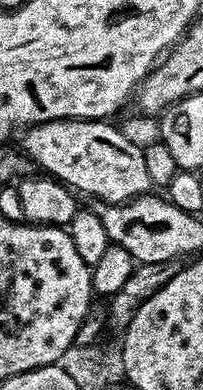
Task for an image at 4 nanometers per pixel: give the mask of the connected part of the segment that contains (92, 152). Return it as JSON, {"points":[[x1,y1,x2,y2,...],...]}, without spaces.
{"points":[[52,120,46,124,35,124,31,128,24,129,22,136,25,137,22,138,22,145,20,144,20,147,23,149,24,155,28,157,32,163,34,160,34,162,41,167,38,169,40,169,44,175,53,176,57,180,60,180,61,183,69,185,74,193,82,194,81,192,86,192,87,195,94,196,94,201,104,202,106,204,126,204,129,201,134,201,137,197,144,197,146,193,153,188,151,178,147,178,147,165,143,163,142,145,140,143,137,145,131,137,124,136,124,134,113,125,113,122,110,122,109,120]]}

